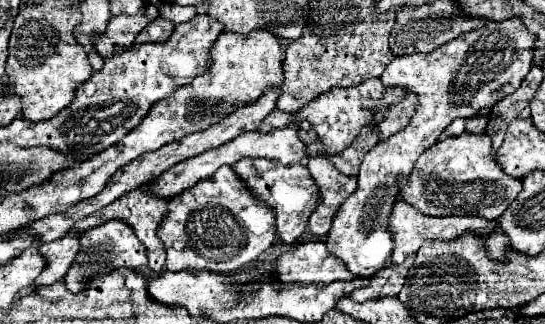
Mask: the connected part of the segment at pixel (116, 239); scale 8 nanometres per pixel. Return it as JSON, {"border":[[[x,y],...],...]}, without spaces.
{"border":[[[109,220],[97,228],[87,230],[85,236],[81,236],[81,248],[79,248],[79,254],[75,256],[75,264],[77,264],[75,268],[81,268],[81,270],[69,270],[65,274],[65,282],[71,292],[79,292],[83,288],[83,280],[97,272],[109,272],[109,268],[121,268],[121,266],[141,268],[141,266],[147,266],[147,262],[149,262],[147,250],[137,238],[135,230],[123,220]]]}

